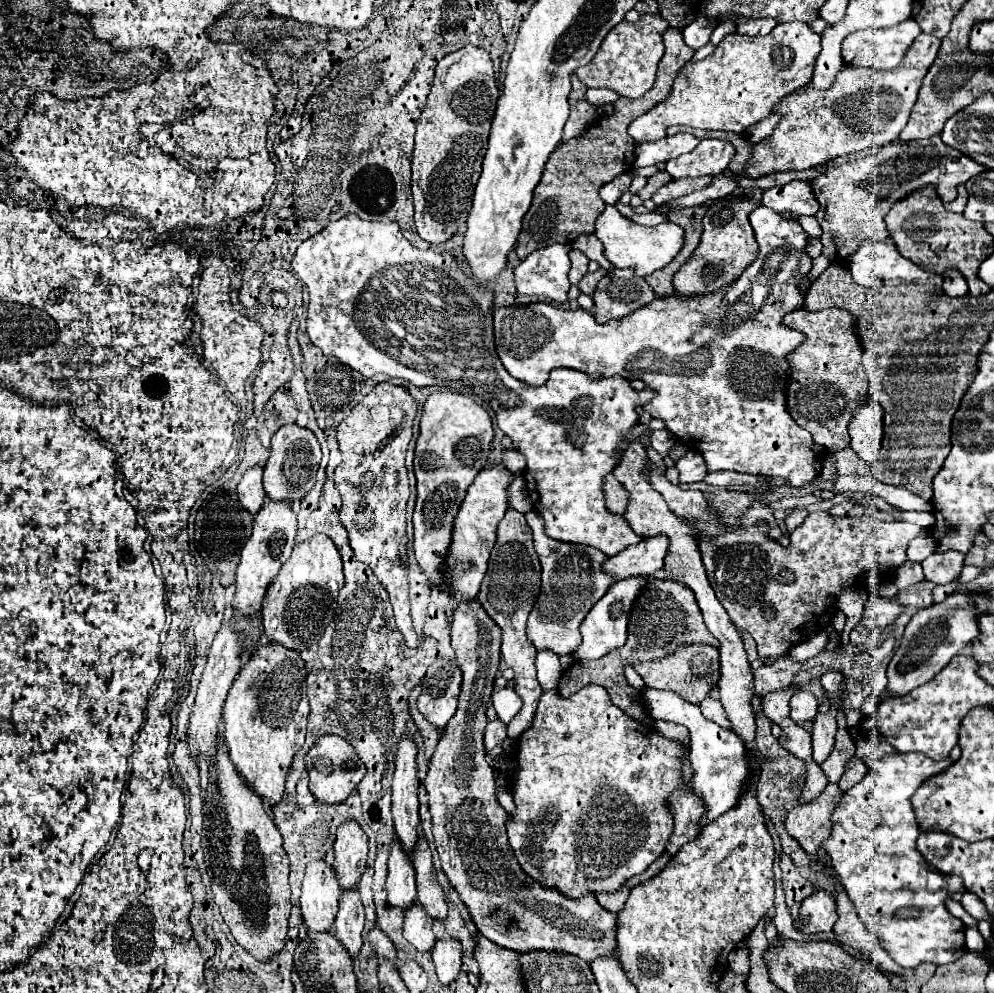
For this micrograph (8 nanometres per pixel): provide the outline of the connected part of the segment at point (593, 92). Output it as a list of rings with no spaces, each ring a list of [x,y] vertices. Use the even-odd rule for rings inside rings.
[[[588,88],[586,94],[584,94],[584,100],[592,106],[602,106],[606,102],[616,102],[620,96],[612,90],[606,90],[606,88]]]

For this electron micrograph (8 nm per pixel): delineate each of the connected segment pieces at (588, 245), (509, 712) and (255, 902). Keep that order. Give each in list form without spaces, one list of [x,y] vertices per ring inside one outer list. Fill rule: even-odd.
[[[584,234],[584,236],[578,236],[578,240],[574,240],[572,248],[580,250],[582,254],[588,256],[588,260],[594,260],[600,264],[600,268],[604,270],[612,270],[612,266],[608,264],[608,260],[604,258],[604,252],[602,252],[602,242],[594,236],[594,234]]]
[[[506,686],[506,688],[500,688],[492,694],[492,700],[494,700],[494,708],[496,708],[496,714],[498,718],[508,724],[522,708],[522,698],[516,694],[514,688]]]
[[[222,744],[218,746],[216,768],[212,768],[208,776],[202,848],[214,900],[230,928],[230,934],[254,958],[268,962],[288,940],[288,856],[282,848],[282,836],[266,814],[262,800],[244,780],[240,780],[240,774],[228,758],[228,748]]]

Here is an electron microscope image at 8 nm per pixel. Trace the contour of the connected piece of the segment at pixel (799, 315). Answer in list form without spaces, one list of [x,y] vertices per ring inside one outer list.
[[[798,308],[784,316],[784,324],[800,330],[806,340],[790,354],[790,384],[786,390],[786,410],[790,416],[814,436],[814,444],[830,452],[842,450],[850,444],[848,424],[854,408],[870,394],[870,380],[862,366],[864,346],[856,334],[856,320],[838,308],[810,312]]]

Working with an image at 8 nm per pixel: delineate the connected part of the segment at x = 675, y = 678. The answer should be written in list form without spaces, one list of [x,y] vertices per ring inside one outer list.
[[[704,644],[682,646],[682,648],[678,648],[678,652],[666,656],[662,660],[636,664],[634,670],[642,676],[646,686],[656,688],[656,690],[670,690],[692,704],[700,704],[704,698],[708,698],[708,692],[720,680],[718,650],[714,646],[704,646]]]

